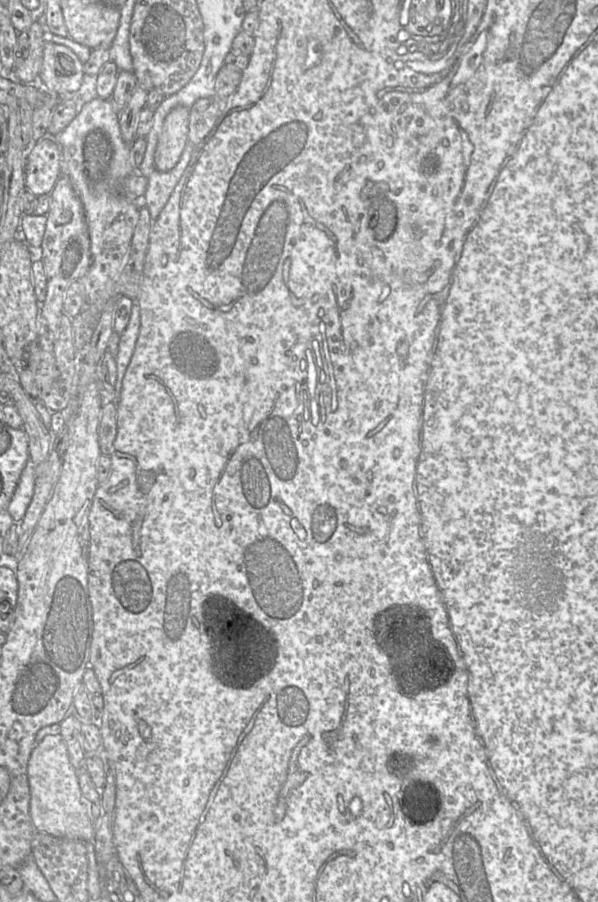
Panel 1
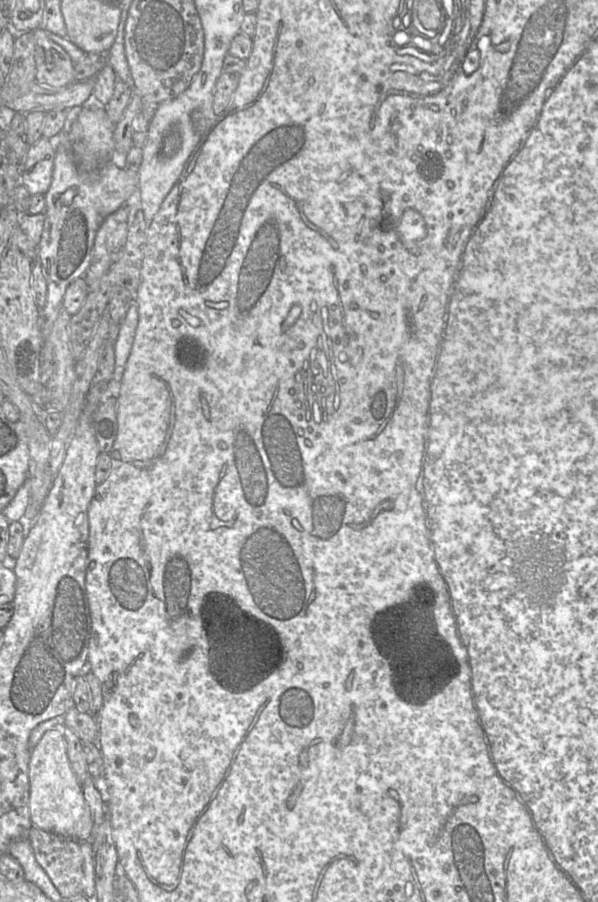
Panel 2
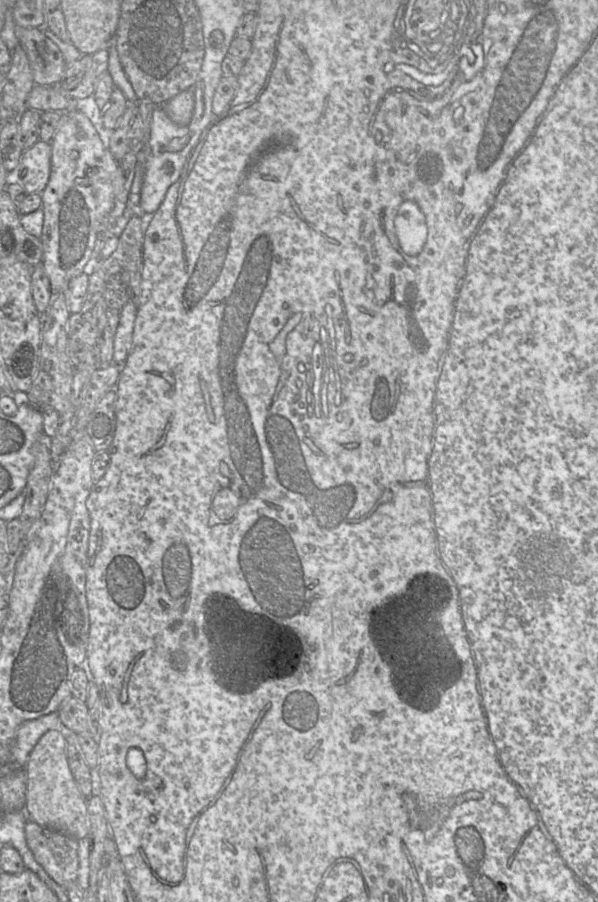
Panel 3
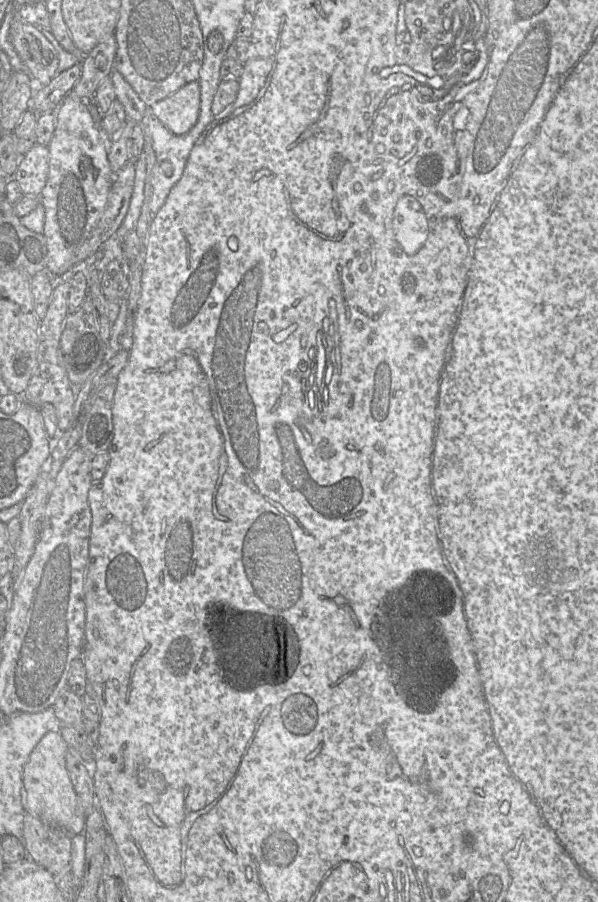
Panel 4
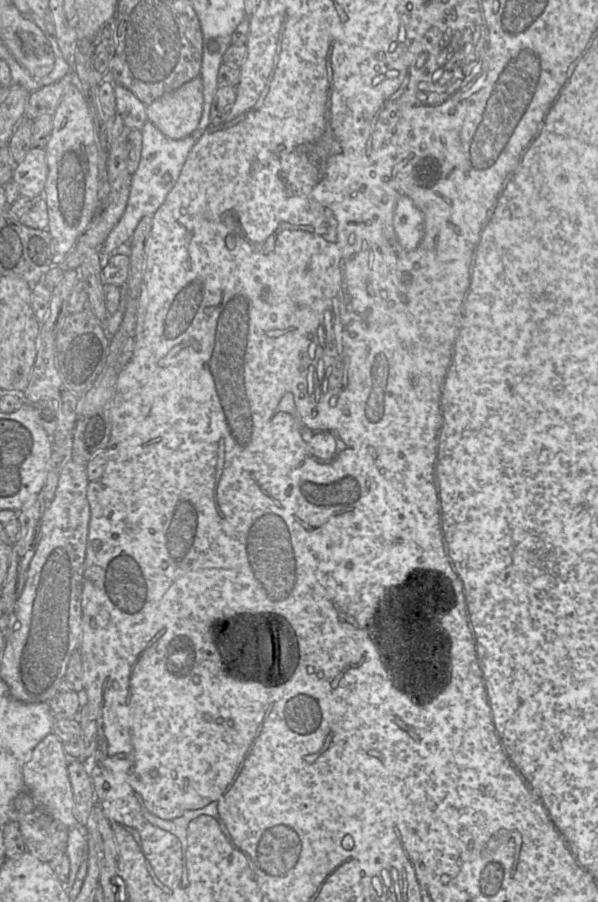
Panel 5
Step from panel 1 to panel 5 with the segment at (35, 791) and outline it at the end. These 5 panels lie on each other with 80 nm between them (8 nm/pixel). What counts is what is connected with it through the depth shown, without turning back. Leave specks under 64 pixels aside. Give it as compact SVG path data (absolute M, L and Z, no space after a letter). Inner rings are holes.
M50 733L33 750L31 759L23 770L25 790L34 802L51 817L61 821L66 827L79 827L73 815L74 798L68 775L69 758L59 738Z

